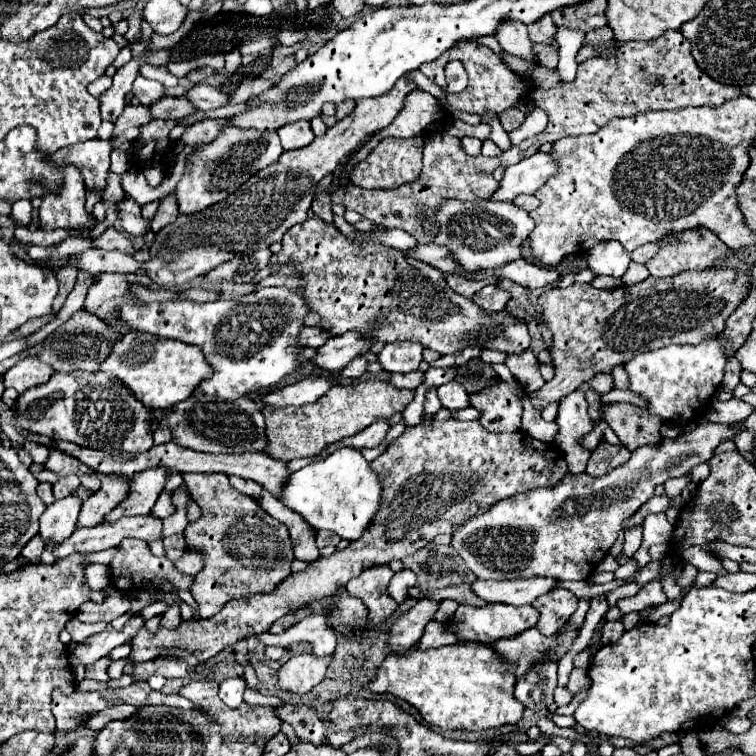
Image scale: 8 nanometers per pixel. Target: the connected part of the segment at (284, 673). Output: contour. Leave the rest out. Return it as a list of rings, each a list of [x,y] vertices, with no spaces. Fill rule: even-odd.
[[[312,654],[292,656],[280,670],[278,670],[278,686],[284,692],[304,696],[316,684],[324,680],[326,668],[330,658],[316,658]]]

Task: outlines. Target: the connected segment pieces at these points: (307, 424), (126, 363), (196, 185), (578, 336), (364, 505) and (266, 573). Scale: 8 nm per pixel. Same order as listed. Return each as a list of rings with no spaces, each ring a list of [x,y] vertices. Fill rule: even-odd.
[[[370,378],[362,380],[358,384],[348,386],[332,386],[328,394],[324,394],[318,402],[306,404],[306,406],[286,406],[278,410],[266,410],[266,432],[268,432],[268,446],[266,454],[280,460],[292,460],[292,458],[308,458],[318,456],[328,444],[334,444],[346,436],[354,436],[372,422],[380,418],[390,418],[398,412],[404,412],[404,408],[412,402],[414,390],[396,388],[386,380]]]
[[[130,332],[116,342],[114,352],[100,364],[100,370],[120,378],[140,402],[154,410],[172,408],[176,402],[188,398],[200,382],[212,378],[212,368],[198,346],[188,346],[180,340],[156,338],[154,334],[140,332]]]
[[[226,128],[218,134],[218,138],[204,146],[200,154],[188,154],[186,156],[186,170],[182,180],[176,186],[176,198],[178,208],[182,214],[194,214],[200,212],[226,196],[230,196],[234,190],[238,190],[252,174],[256,174],[262,168],[268,168],[272,162],[276,162],[282,154],[280,138],[278,134],[258,132],[254,128]]]
[[[710,268],[702,272],[682,272],[676,278],[652,278],[648,276],[644,282],[634,286],[618,286],[612,290],[596,290],[590,284],[572,284],[568,288],[552,288],[540,296],[542,316],[546,318],[546,326],[554,334],[552,344],[552,360],[556,364],[556,374],[550,382],[546,382],[540,390],[530,394],[532,404],[542,410],[548,402],[560,400],[566,394],[578,390],[592,376],[604,372],[610,374],[614,366],[624,366],[636,354],[656,350],[668,344],[698,344],[712,334],[720,334],[724,330],[726,318],[746,300],[750,292],[750,278],[746,272],[738,272],[734,268]]]
[[[340,448],[326,460],[312,462],[294,472],[284,484],[282,502],[290,510],[298,512],[310,526],[330,530],[340,538],[354,542],[368,530],[372,518],[380,510],[382,482],[358,450]]]
[[[184,474],[182,478],[188,484],[194,502],[202,510],[200,518],[196,522],[190,522],[184,530],[186,548],[204,554],[204,568],[194,576],[192,582],[192,594],[198,602],[200,618],[216,616],[222,610],[222,606],[230,600],[240,600],[256,594],[270,594],[284,578],[288,578],[294,556],[288,538],[288,528],[284,524],[280,524],[268,512],[264,512],[256,498],[236,492],[230,486],[226,474]]]

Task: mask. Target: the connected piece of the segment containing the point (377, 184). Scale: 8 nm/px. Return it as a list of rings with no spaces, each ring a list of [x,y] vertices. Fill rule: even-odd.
[[[382,138],[372,154],[352,170],[352,184],[372,190],[392,190],[406,182],[414,182],[422,172],[424,138]]]

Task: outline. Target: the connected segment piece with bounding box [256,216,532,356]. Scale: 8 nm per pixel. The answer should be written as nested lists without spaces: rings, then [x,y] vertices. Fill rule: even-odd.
[[[320,216],[292,226],[282,240],[282,252],[272,256],[270,266],[272,274],[260,280],[256,290],[264,286],[304,288],[302,294],[306,306],[322,318],[320,328],[332,330],[332,336],[354,330],[372,344],[414,340],[442,356],[454,354],[466,346],[480,346],[482,350],[488,348],[508,354],[522,354],[530,348],[532,338],[528,326],[524,322],[514,322],[510,312],[502,310],[490,314],[472,306],[470,298],[456,294],[452,288],[448,290],[440,270],[404,256],[402,250],[386,244],[374,240],[352,240]],[[380,318],[384,318],[384,322],[374,330],[374,322]],[[496,326],[500,326],[498,334],[486,334],[486,330]]]

